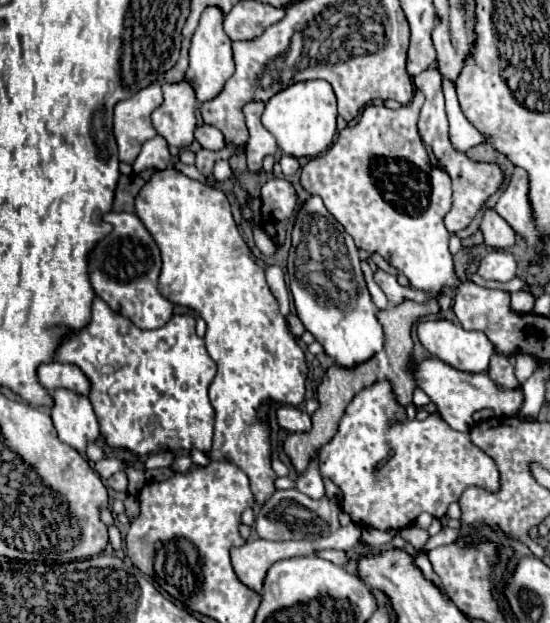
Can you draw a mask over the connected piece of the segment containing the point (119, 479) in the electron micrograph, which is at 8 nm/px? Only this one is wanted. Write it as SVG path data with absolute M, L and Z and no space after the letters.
M116 472L116 474L112 474L112 476L106 480L106 486L112 488L112 490L116 490L116 492L126 492L126 484L128 484L126 472Z

